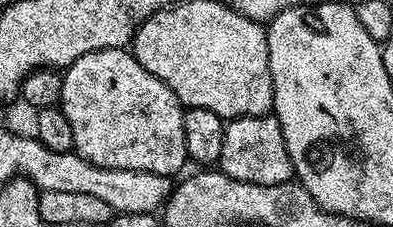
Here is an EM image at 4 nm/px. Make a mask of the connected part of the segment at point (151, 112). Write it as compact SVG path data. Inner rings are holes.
M126 47L100 49L84 53L62 75L62 101L64 117L72 123L74 151L84 161L108 169L136 169L144 173L177 176L182 166L187 166L186 146L184 145L184 110L181 101Z

